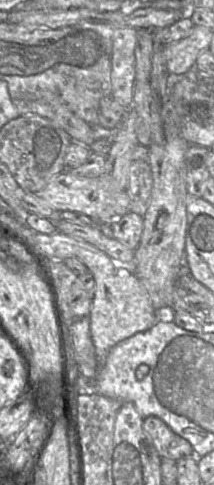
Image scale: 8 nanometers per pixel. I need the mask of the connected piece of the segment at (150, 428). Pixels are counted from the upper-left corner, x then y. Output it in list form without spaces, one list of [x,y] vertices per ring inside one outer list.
[[[156,416],[144,418],[143,430],[161,458],[179,461],[193,455],[190,443],[173,432],[162,419]]]

